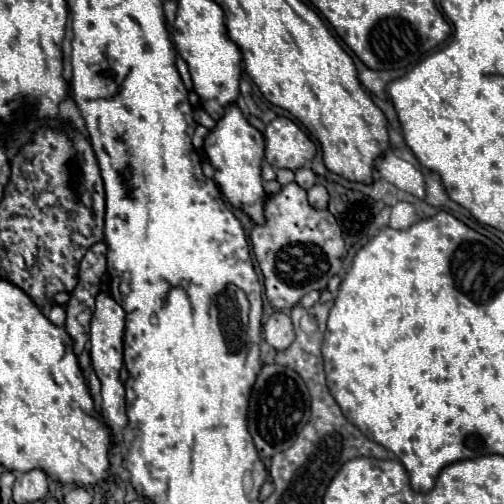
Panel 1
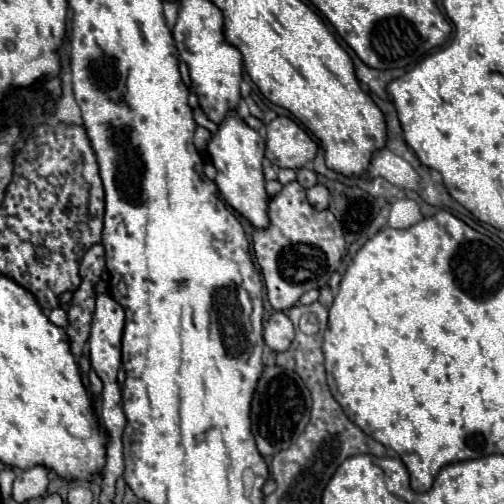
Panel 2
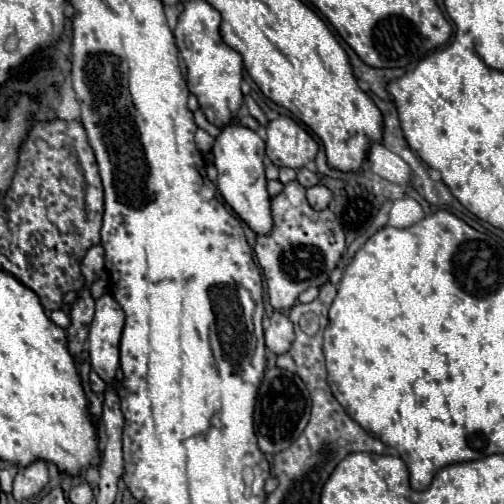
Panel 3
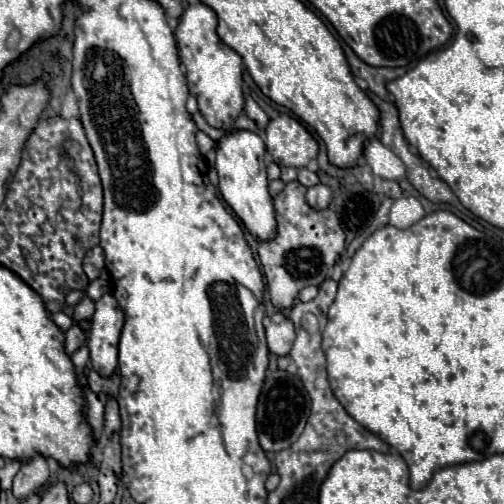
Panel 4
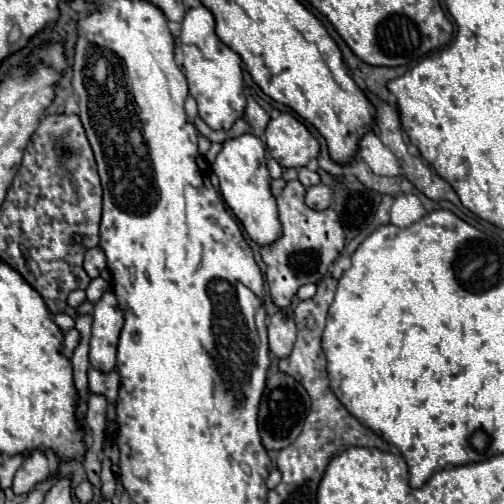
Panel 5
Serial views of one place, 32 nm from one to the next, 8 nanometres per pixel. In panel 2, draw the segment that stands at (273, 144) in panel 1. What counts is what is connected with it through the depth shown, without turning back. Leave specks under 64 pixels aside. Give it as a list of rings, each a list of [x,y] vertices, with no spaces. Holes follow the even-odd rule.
[[[278,116],[266,126],[266,158],[278,168],[302,168],[314,160],[318,144],[288,116]]]

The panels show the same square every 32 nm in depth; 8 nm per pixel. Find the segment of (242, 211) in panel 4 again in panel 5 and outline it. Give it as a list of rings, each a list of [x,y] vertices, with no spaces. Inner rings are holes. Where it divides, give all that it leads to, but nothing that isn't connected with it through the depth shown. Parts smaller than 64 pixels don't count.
[[[254,134],[226,140],[214,162],[214,172],[220,178],[220,192],[234,216],[242,222],[254,244],[268,246],[280,238],[280,218],[276,212],[276,198],[270,192],[270,174],[266,168],[266,148]]]

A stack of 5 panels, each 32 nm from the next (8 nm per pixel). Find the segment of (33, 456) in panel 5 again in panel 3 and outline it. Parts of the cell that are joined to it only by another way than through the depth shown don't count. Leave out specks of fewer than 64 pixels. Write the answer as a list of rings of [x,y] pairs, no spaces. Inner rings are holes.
[[[36,460],[26,468],[18,468],[12,494],[18,502],[22,502],[38,496],[46,484],[48,484],[48,466],[44,460]]]

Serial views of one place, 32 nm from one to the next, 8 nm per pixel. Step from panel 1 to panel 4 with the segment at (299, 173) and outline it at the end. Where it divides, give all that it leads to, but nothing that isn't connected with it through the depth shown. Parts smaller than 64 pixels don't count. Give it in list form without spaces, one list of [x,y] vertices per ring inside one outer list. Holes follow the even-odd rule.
[[[300,168],[300,170],[298,170],[298,182],[300,182],[302,186],[310,188],[310,186],[318,184],[320,180],[318,180],[318,174],[316,174],[316,172],[310,172],[308,168]]]

